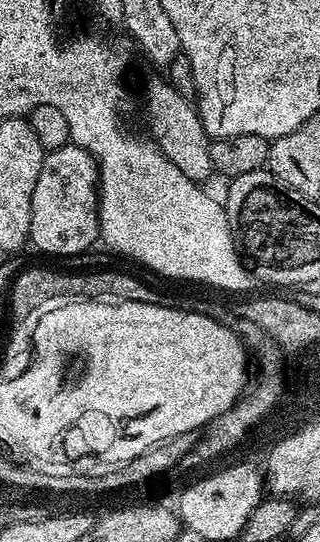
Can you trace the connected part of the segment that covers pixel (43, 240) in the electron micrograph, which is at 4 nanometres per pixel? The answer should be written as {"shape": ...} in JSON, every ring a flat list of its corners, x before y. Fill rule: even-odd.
{"shape":[[66,145,44,155,42,172,38,172,38,184,34,184,34,194,30,205,30,228,28,237,31,245,36,245,44,254,80,254,92,246,92,241,100,238,100,167,81,146]]}

